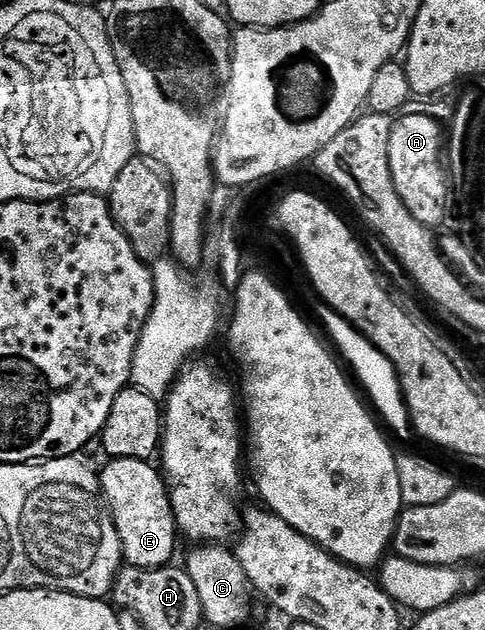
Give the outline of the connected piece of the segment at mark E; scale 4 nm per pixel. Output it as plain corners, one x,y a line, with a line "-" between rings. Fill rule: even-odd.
110,458
107,463
107,466
100,470
102,496
108,503
110,515
116,524
116,532
120,536
125,565
149,570
171,565
175,561
174,549
178,546
180,531
172,512
170,487
166,485
161,469
153,461
144,458

